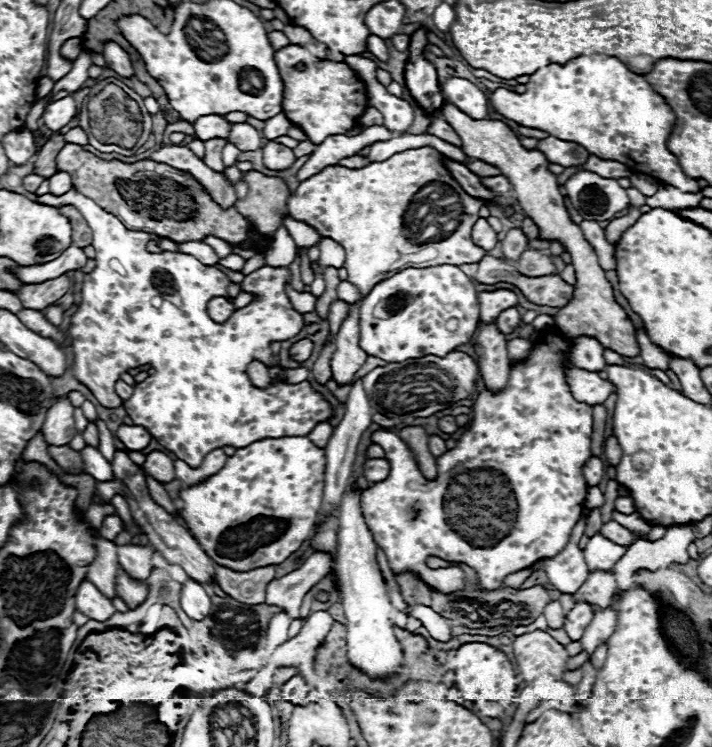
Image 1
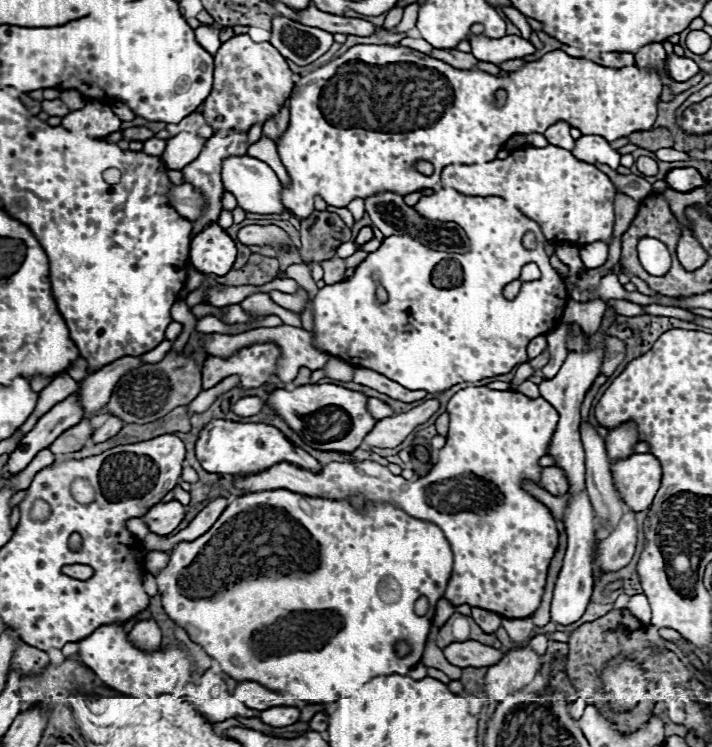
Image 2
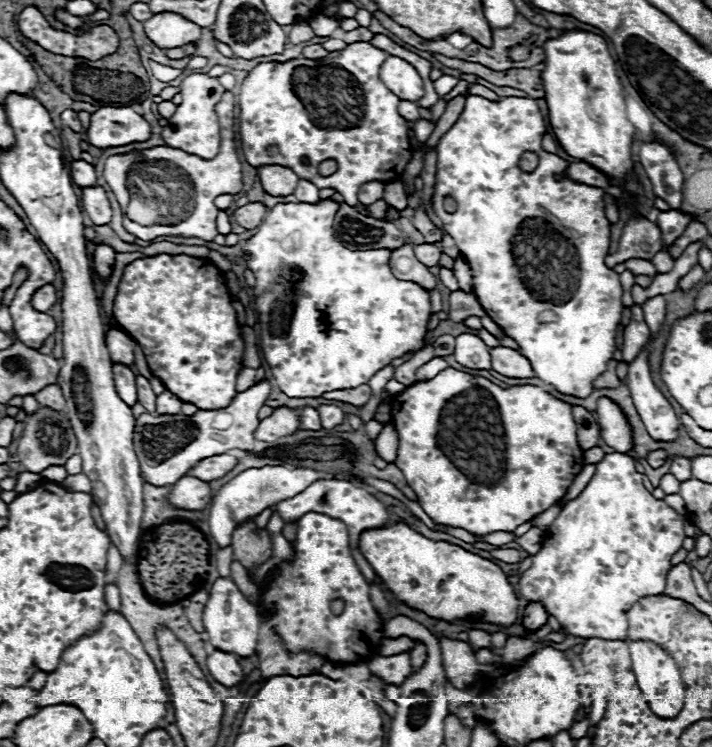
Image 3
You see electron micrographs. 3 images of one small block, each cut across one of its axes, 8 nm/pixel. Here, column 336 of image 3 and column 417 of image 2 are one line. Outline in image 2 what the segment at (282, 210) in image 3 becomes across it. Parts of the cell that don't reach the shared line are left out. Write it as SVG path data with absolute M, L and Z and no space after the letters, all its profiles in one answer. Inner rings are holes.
M444 188L436 190L432 196L422 196L414 208L424 218L456 222L462 226L470 238L470 250L464 254L446 254L430 250L422 244L414 244L414 240L406 234L384 238L380 248L368 254L366 260L356 266L352 278L324 286L314 296L314 346L318 346L318 350L326 350L326 354L334 358L342 358L352 366L380 372L408 390L426 390L430 394L444 392L460 382L478 382L482 378L508 374L514 370L514 366L528 362L526 346L530 338L550 332L560 322L568 302L564 278L550 266L544 252L546 238L542 236L540 226L514 206L508 206L498 196L464 196L456 190ZM528 232L536 236L534 250L526 250L522 246L522 238ZM530 262L540 268L542 278L534 282L522 282L516 298L504 298L504 286L512 280L518 280L522 266ZM374 272L380 274L380 284L388 292L388 302L384 304L376 302L376 282L372 280Z

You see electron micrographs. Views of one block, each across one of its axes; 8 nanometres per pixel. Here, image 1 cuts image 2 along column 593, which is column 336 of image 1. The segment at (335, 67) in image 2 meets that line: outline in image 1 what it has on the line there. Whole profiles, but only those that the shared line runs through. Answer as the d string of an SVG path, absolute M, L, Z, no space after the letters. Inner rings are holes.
M290 44L274 54L280 78L284 82L282 112L286 118L304 130L314 142L322 142L326 136L346 134L346 130L358 124L358 118L368 108L368 92L362 78L344 62L330 62L312 56L306 48Z

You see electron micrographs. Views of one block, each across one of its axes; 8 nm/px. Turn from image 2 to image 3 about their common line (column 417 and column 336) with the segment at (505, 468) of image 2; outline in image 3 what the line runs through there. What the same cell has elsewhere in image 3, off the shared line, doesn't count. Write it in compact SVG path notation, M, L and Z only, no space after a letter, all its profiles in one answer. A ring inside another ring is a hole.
M316 480L314 484L310 484L306 490L302 490L300 494L292 496L292 498L286 498L282 502L276 504L276 510L280 512L280 516L286 520L286 522L292 522L292 520L298 520L302 514L306 512L322 512L322 514L328 514L332 518L338 518L346 524L348 528L348 538L350 538L350 550L352 550L352 556L360 568L360 572L364 574L364 578L368 582L372 582L376 578L374 570L370 564L362 564L362 554L360 554L360 548L358 548L358 538L360 538L360 532L366 530L366 528L378 528L378 526L384 526L388 522L388 512L384 508L384 504L380 500L376 500L370 492L366 492L364 488L352 484L352 482L344 482L344 480Z

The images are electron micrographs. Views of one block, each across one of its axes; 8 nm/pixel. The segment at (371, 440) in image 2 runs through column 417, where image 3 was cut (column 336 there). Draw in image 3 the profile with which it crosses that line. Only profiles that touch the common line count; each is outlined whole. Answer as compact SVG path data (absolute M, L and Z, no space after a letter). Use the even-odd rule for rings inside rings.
M318 406L316 410L320 412L322 430L332 430L344 422L344 412L336 406Z

